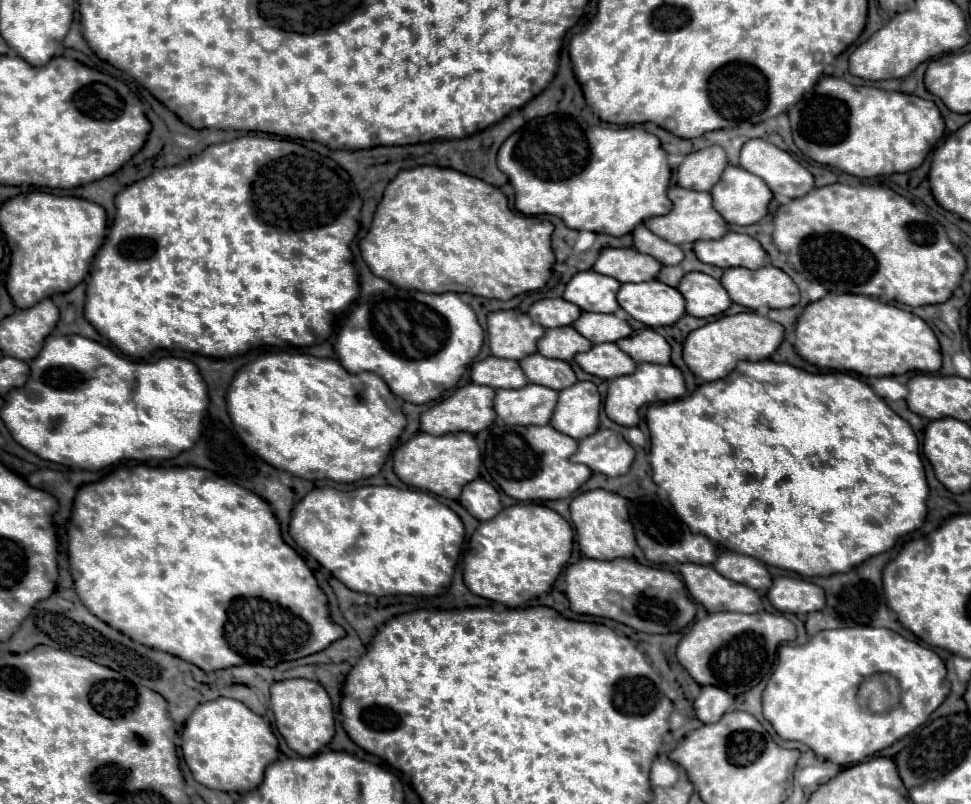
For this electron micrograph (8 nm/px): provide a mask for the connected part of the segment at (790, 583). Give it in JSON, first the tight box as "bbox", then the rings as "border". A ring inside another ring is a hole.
{"bbox":[768,577,826,613],"border":[[[778,577],[768,591],[770,603],[782,613],[812,613],[826,605],[824,589],[800,577]]]}

